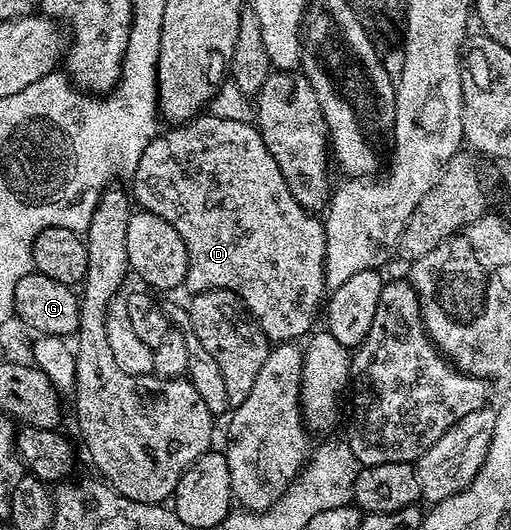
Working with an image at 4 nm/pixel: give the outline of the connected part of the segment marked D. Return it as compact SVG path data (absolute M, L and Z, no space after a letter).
M200 114L195 119L187 121L186 124L171 126L168 129L168 132L160 131L155 135L149 142L149 146L145 146L145 150L141 154L141 162L137 162L133 173L133 179L135 179L133 200L142 211L151 212L157 218L169 222L169 226L173 226L173 230L177 230L177 234L181 234L181 238L187 247L185 288L188 288L188 293L194 294L208 292L214 288L228 288L229 291L239 295L244 308L251 313L254 319L259 321L259 326L268 340L272 342L295 342L300 339L298 336L305 335L304 337L306 337L312 331L311 323L314 322L315 315L318 312L320 315L321 305L324 303L325 293L328 291L325 268L327 230L324 221L318 215L302 208L297 202L297 198L293 198L293 194L285 182L285 174L281 174L281 166L277 166L273 154L269 154L259 129L254 123L246 124L229 118L217 118L210 114Z

